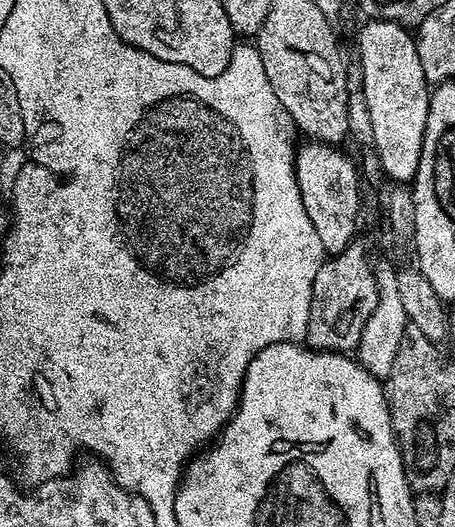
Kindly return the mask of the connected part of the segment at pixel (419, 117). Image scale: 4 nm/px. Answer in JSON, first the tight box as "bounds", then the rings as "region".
{"bounds":[358,19,430,183],"region":[[[371,19],[363,23],[358,64],[374,133],[371,148],[385,178],[388,176],[392,183],[411,183],[416,178],[418,159],[422,157],[430,82],[422,71],[422,59],[418,59],[415,36],[405,26]]]}

